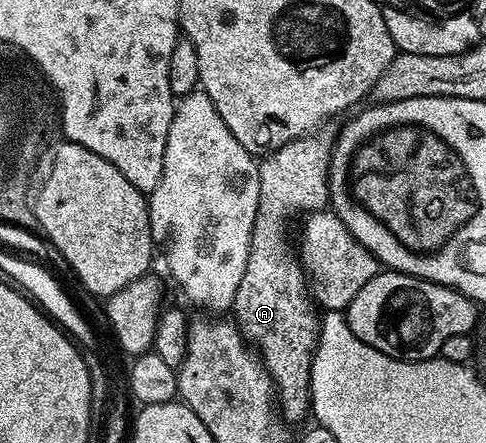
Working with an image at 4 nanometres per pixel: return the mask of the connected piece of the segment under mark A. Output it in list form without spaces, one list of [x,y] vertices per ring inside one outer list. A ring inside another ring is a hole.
[[[324,124],[318,130],[306,134],[304,138],[295,138],[289,144],[285,144],[281,148],[272,150],[258,163],[259,168],[259,207],[257,208],[257,216],[253,224],[253,236],[251,237],[251,247],[249,248],[249,264],[245,264],[245,276],[241,276],[241,284],[237,284],[237,292],[235,293],[235,305],[233,307],[233,318],[237,323],[240,332],[248,343],[253,344],[257,351],[258,357],[261,359],[263,366],[267,370],[267,375],[271,377],[271,385],[274,393],[277,395],[277,406],[283,414],[291,422],[299,422],[303,417],[308,417],[311,409],[311,365],[313,364],[313,356],[315,355],[315,346],[319,342],[319,324],[321,321],[320,315],[315,315],[317,311],[316,303],[313,301],[309,293],[309,283],[303,273],[303,268],[300,259],[297,257],[296,251],[287,243],[287,225],[290,224],[291,218],[306,216],[315,213],[316,210],[322,210],[328,205],[331,193],[327,187],[327,177],[331,171],[331,152],[335,145],[337,137],[336,127],[331,127],[331,124]]]

